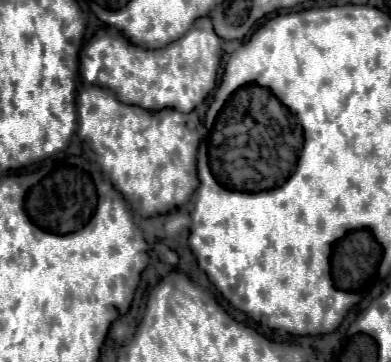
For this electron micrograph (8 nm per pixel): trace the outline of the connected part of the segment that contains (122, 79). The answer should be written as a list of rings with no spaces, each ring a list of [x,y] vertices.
[[[208,17],[198,19],[192,29],[178,41],[154,51],[134,47],[116,29],[101,27],[80,51],[80,71],[86,83],[114,89],[120,101],[128,101],[130,105],[140,105],[148,111],[170,107],[182,113],[190,113],[216,85],[220,43],[222,41],[214,33],[212,21]]]

